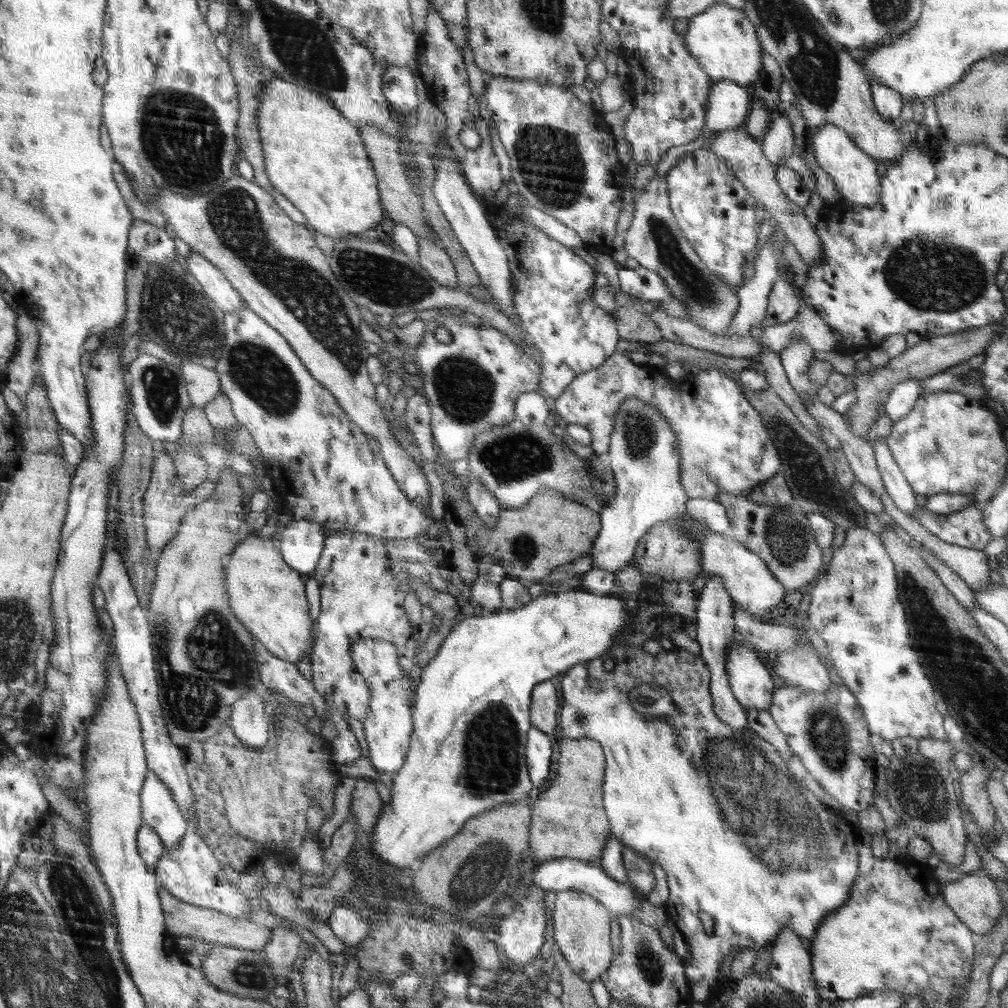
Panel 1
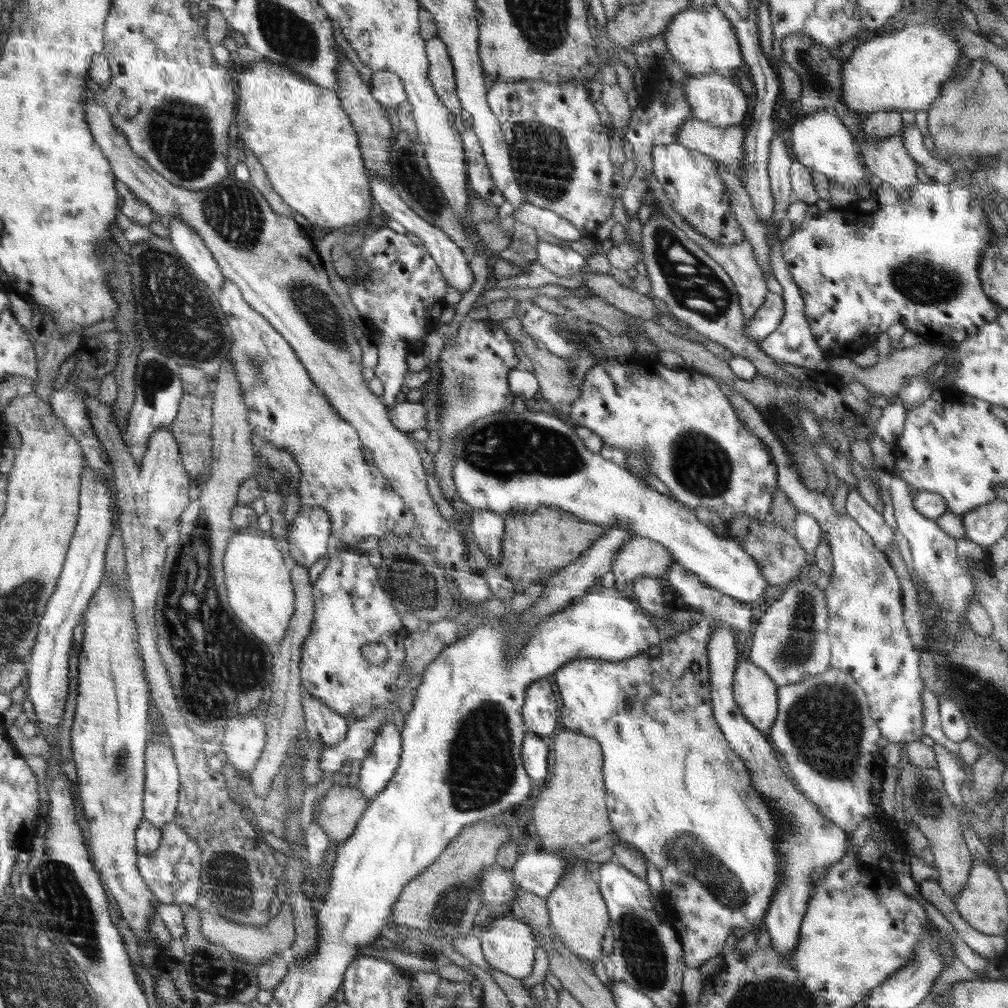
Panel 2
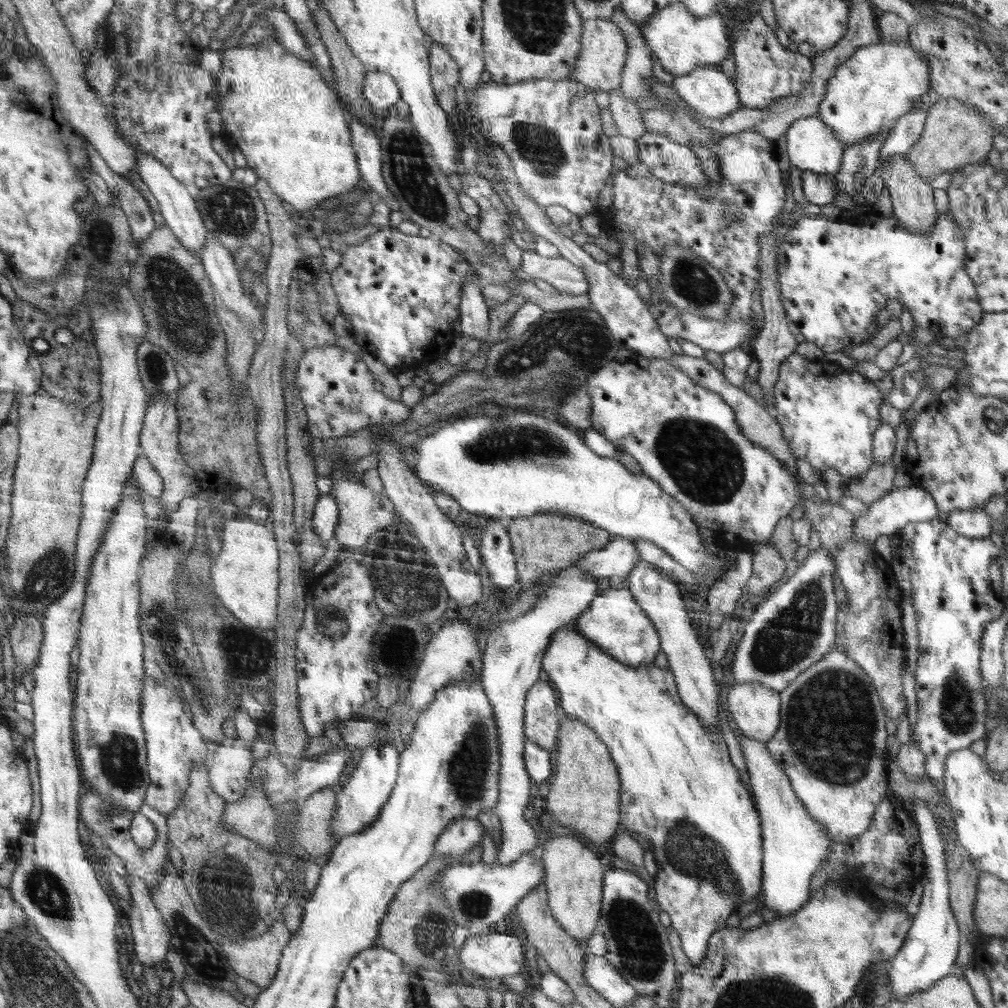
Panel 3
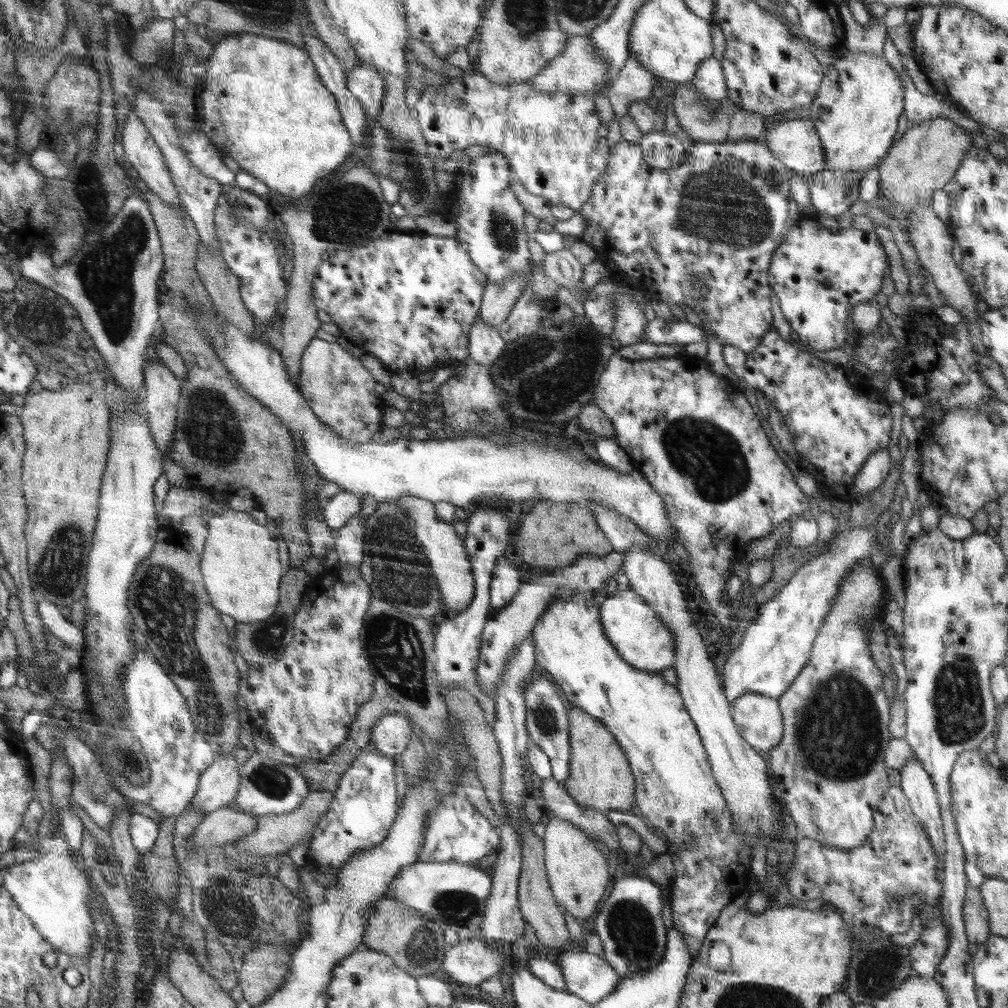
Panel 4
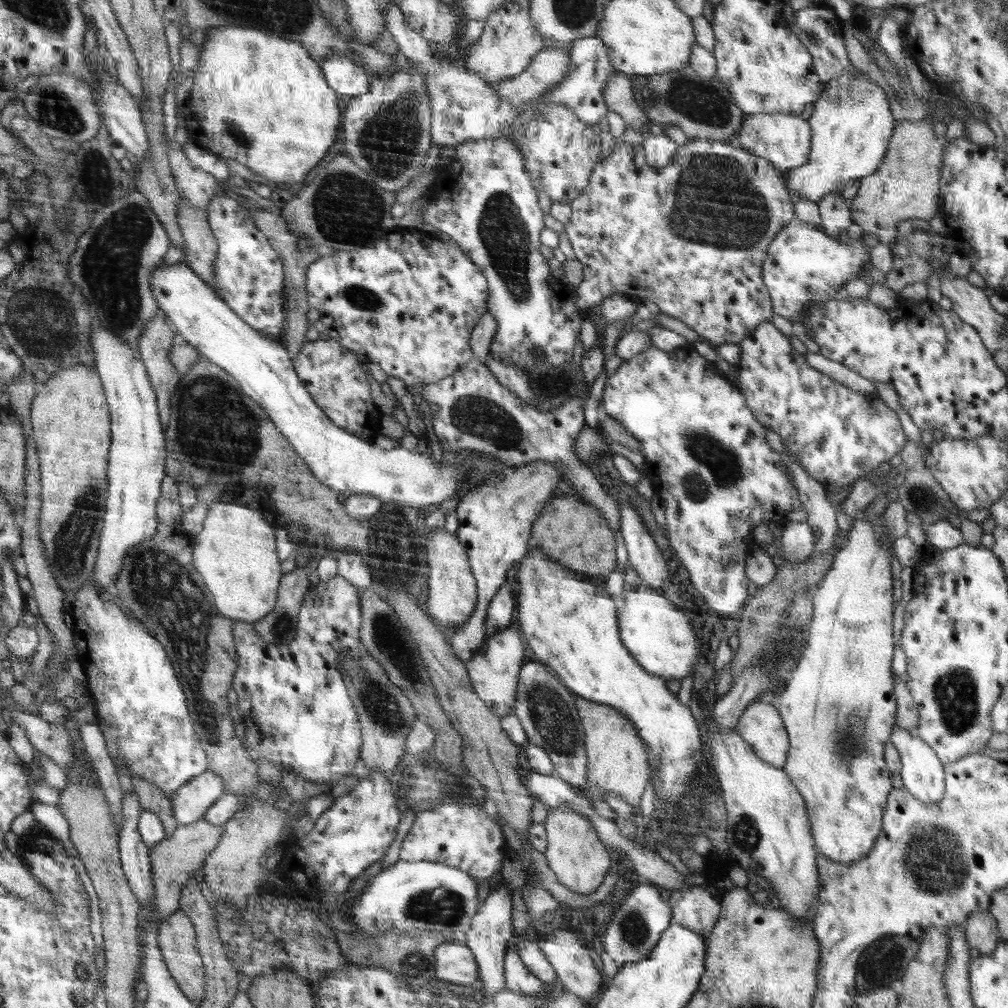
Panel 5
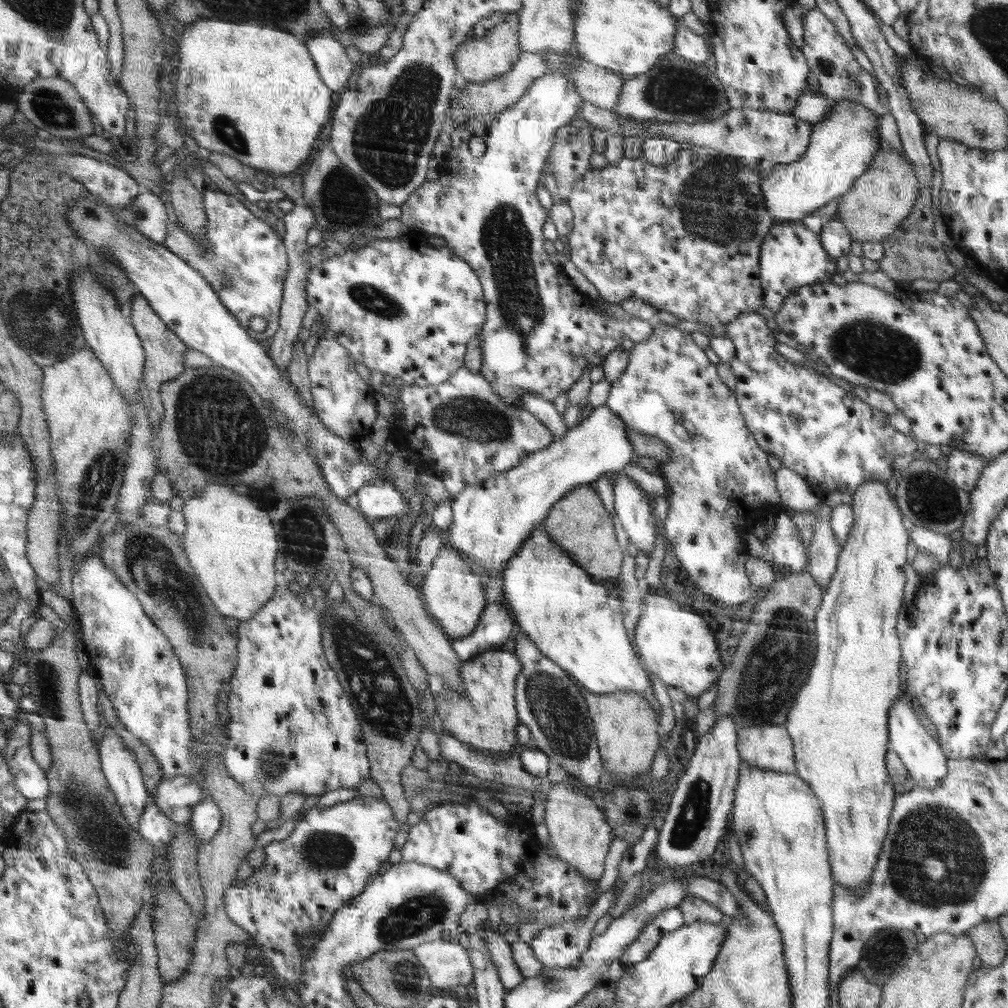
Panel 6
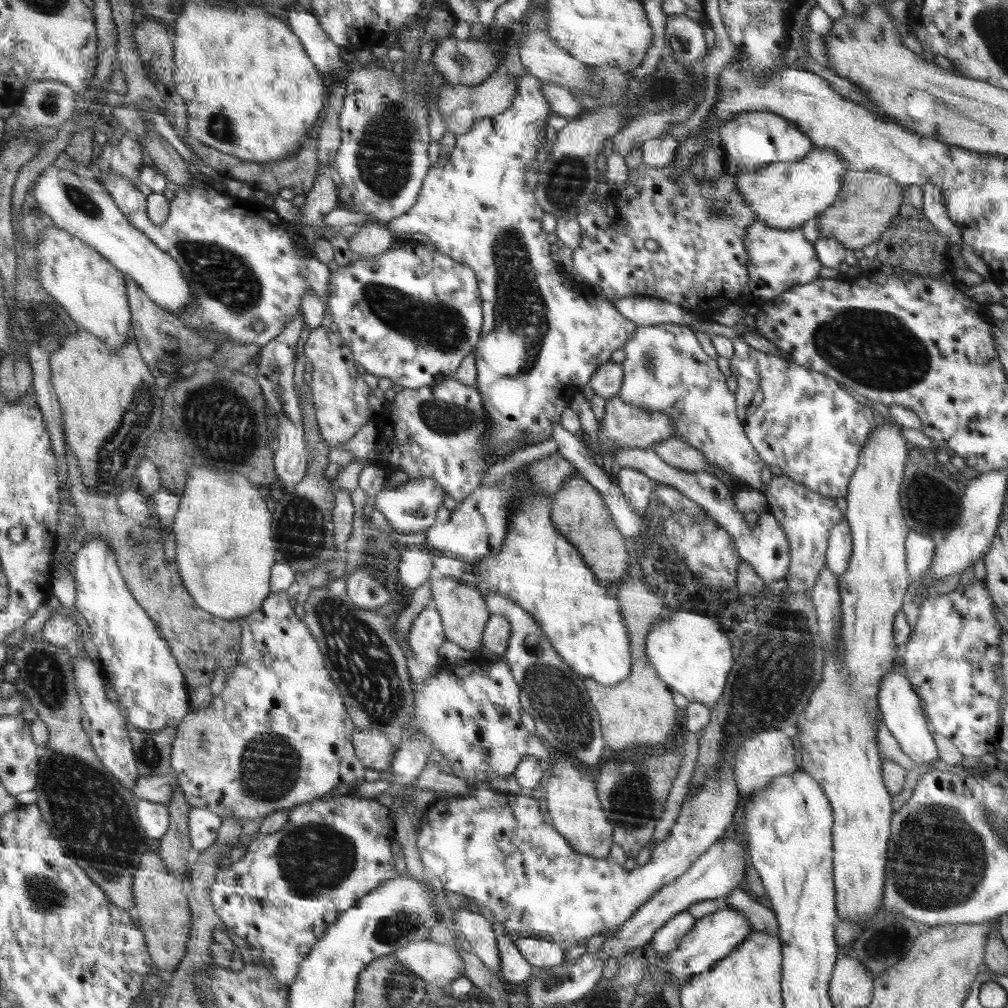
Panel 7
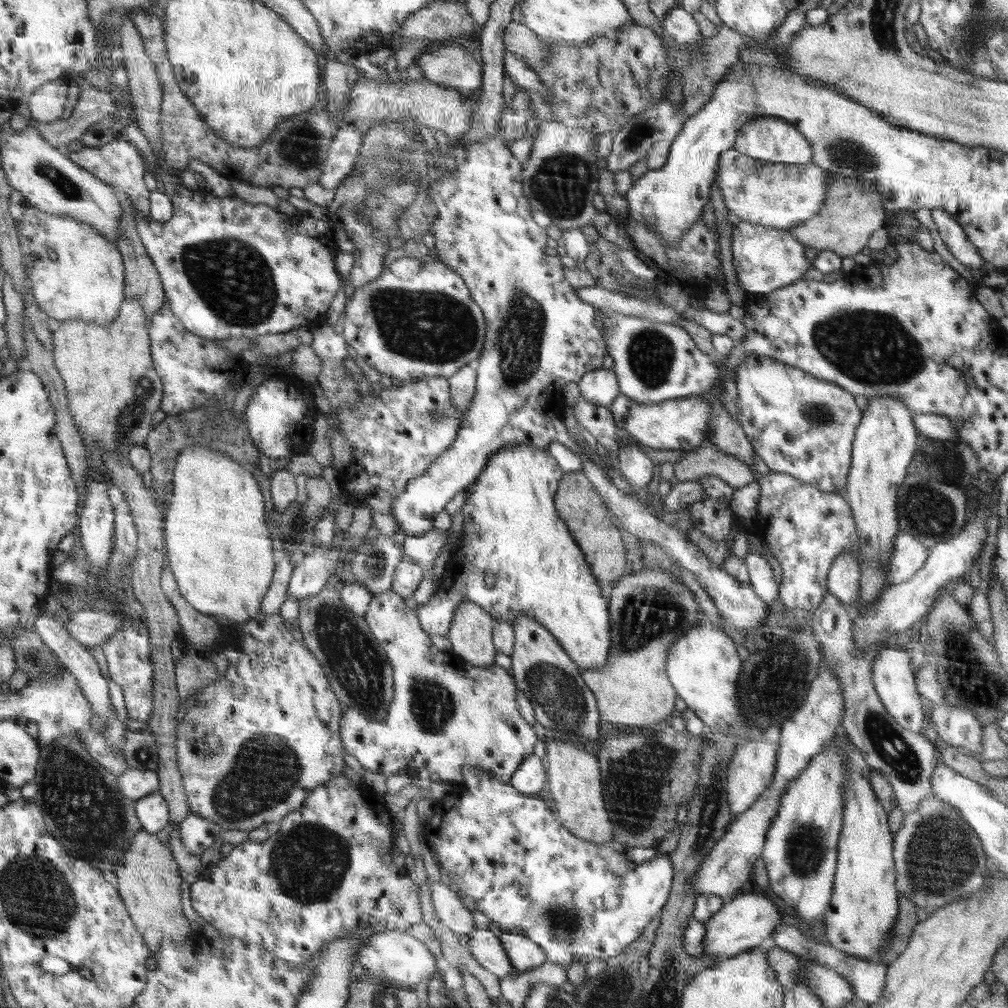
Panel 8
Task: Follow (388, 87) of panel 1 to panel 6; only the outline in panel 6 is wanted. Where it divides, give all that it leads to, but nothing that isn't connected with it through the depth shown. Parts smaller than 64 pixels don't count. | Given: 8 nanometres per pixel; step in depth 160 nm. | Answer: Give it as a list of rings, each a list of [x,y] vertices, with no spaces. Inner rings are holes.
[[[316,31],[307,39],[304,44],[321,73],[322,82],[339,92],[350,86],[357,70],[348,59],[345,47],[326,31]]]

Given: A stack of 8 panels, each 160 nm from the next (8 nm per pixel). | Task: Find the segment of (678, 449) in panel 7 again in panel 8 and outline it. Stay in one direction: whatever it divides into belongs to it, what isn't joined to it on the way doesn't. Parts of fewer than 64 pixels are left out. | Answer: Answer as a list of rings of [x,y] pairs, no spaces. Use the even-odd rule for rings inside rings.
[[[704,444],[700,449],[683,453],[684,457],[674,464],[675,481],[698,481],[714,475],[738,489],[756,480],[756,474],[750,472],[742,460],[734,458],[732,454],[724,454],[712,444]]]

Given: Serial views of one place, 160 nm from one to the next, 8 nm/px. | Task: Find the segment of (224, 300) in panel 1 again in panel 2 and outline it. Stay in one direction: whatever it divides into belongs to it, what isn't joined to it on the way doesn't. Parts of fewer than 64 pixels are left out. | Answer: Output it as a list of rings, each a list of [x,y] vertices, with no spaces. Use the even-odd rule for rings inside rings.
[[[180,219],[169,220],[169,237],[177,253],[187,262],[188,266],[201,278],[206,286],[218,295],[224,285],[225,275],[220,264],[213,257],[212,251],[205,245],[201,236]]]

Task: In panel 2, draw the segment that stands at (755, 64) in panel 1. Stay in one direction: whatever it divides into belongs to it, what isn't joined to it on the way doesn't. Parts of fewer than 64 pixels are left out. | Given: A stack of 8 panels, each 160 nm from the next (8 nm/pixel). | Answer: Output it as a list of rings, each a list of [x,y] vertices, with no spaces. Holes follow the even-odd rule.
[[[716,5],[708,10],[682,9],[663,33],[667,52],[688,74],[719,74],[736,80],[742,75],[742,52],[732,25]]]

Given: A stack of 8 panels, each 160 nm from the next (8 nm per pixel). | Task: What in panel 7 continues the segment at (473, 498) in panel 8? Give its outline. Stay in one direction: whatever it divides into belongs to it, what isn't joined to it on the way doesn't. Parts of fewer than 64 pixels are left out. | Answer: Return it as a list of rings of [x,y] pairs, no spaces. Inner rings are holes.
[[[526,495],[511,508],[510,528],[504,545],[496,554],[476,560],[473,564],[476,588],[484,596],[489,592],[502,594],[524,608],[542,626],[551,645],[574,672],[604,686],[612,686],[633,673],[631,642],[628,640],[629,632],[624,628],[621,603],[616,597],[606,596],[608,592],[604,584],[596,584],[595,574],[580,558],[578,549],[554,526],[551,518],[553,499],[550,495]],[[432,603],[414,619],[408,638],[413,652],[411,656],[406,656],[409,676],[414,685],[421,685],[434,666],[439,664],[439,648],[446,641],[441,615]]]

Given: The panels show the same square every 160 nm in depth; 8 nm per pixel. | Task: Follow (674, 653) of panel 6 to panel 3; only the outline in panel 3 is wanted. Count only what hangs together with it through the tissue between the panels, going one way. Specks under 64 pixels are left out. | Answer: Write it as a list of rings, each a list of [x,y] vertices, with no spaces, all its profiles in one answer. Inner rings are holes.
[[[626,586],[620,589],[609,588],[598,591],[593,604],[573,622],[587,639],[606,654],[630,667],[649,667],[660,652],[661,640],[658,640],[657,627],[644,611]]]

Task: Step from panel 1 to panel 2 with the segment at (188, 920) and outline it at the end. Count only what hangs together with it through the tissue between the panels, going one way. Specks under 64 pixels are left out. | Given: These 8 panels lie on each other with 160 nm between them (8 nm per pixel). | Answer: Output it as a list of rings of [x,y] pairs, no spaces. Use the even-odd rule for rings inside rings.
[[[212,909],[200,911],[198,914],[201,920],[199,932],[208,942],[232,952],[254,967],[259,967],[263,961],[269,960],[269,958],[285,955],[296,941],[297,936],[294,936],[294,926],[292,926],[292,914],[288,910],[282,910],[280,914],[286,914],[286,924],[270,920],[270,928],[268,928],[267,925],[250,926],[228,921],[216,914]]]

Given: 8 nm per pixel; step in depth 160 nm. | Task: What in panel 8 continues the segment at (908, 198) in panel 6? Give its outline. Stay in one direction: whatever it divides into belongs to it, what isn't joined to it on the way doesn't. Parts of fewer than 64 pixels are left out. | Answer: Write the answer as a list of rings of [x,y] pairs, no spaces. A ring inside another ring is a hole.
[[[858,176],[856,180],[840,178],[830,181],[825,204],[817,212],[817,216],[789,228],[790,234],[802,244],[815,248],[818,253],[822,250],[831,250],[842,257],[853,257],[867,246],[876,230],[887,227],[889,218],[883,208],[881,196],[876,185],[864,185],[858,180]]]

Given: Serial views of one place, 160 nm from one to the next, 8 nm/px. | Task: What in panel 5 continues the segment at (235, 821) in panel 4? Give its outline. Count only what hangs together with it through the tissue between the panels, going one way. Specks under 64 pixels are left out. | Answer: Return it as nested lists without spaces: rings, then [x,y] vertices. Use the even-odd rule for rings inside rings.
[[[203,818],[188,825],[178,825],[169,837],[160,844],[149,849],[149,859],[152,868],[152,883],[154,883],[154,909],[158,919],[168,919],[180,910],[181,887],[193,880],[197,870],[203,867],[205,858],[217,845],[223,833],[223,825],[210,824]]]

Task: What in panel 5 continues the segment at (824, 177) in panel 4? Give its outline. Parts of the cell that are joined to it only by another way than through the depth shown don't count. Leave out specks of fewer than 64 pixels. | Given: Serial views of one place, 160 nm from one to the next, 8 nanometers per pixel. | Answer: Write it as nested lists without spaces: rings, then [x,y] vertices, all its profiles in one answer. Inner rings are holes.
[[[842,190],[826,195],[817,203],[822,219],[822,230],[830,238],[838,239],[838,235],[844,228],[848,228],[853,222],[853,216],[849,209],[850,201],[842,197]]]

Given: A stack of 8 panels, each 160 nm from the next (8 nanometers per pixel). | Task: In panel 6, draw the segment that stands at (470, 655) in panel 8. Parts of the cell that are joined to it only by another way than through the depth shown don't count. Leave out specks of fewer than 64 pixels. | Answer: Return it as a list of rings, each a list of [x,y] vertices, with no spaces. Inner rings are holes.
[[[447,545],[441,547],[439,555],[424,576],[421,583],[422,600],[428,607],[429,614],[437,619],[439,626],[451,638],[470,636],[477,628],[488,605],[482,580],[481,572],[477,571],[470,562],[465,561],[457,549]]]

